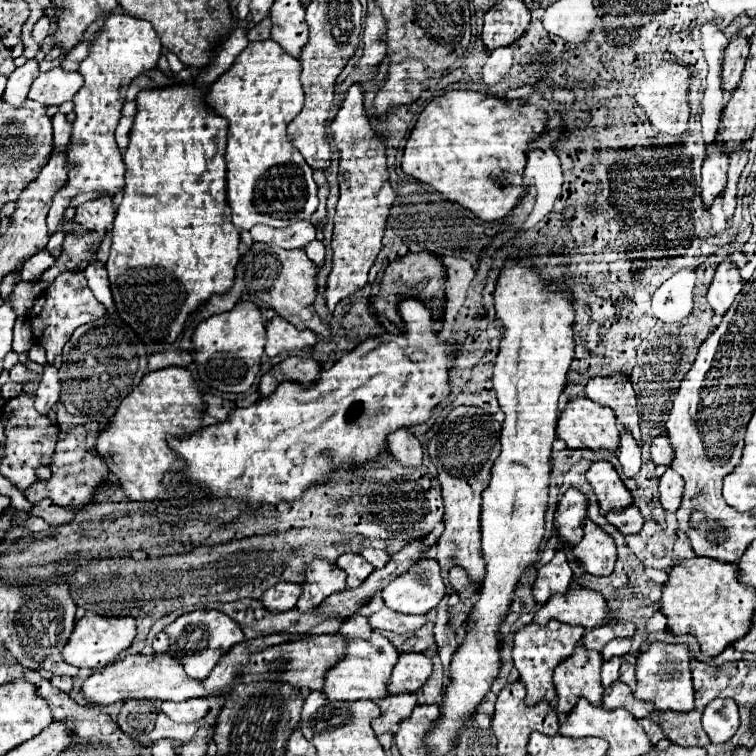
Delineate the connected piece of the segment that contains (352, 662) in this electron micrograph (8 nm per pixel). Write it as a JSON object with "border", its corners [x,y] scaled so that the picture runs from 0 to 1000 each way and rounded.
{"border":[[[501,836],[491,839],[491,847],[462,847],[454,873],[448,873],[430,894],[430,921],[435,926],[504,926],[515,921],[515,894],[528,873],[525,857]]]}

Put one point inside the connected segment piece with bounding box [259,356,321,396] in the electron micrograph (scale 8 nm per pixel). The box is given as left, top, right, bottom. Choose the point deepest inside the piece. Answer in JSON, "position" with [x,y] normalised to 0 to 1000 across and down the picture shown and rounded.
{"position":[393,487]}

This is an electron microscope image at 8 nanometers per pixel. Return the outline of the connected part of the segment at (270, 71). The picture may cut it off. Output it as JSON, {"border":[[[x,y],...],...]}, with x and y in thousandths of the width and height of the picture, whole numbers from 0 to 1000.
{"border":[[[364,53],[348,56],[329,56],[329,61],[313,74],[311,85],[290,101],[276,114],[276,140],[282,138],[284,148],[303,159],[303,180],[300,180],[300,267],[308,278],[308,296],[311,302],[329,304],[337,296],[353,299],[382,299],[396,291],[411,288],[419,278],[419,246],[414,238],[411,220],[401,212],[401,206],[382,190],[380,183],[380,164],[388,159],[401,143],[401,116],[396,108],[398,87],[396,82],[382,74]]]}

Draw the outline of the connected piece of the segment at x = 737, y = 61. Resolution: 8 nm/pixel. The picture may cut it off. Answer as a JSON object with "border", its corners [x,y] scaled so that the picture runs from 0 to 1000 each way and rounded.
{"border":[[[972,45],[959,66],[959,74],[956,74],[956,119],[970,119],[975,116],[978,106],[980,106],[980,95],[983,95],[983,87],[985,87],[985,79],[988,79],[988,71],[991,71],[991,56],[985,48],[980,45]]]}

